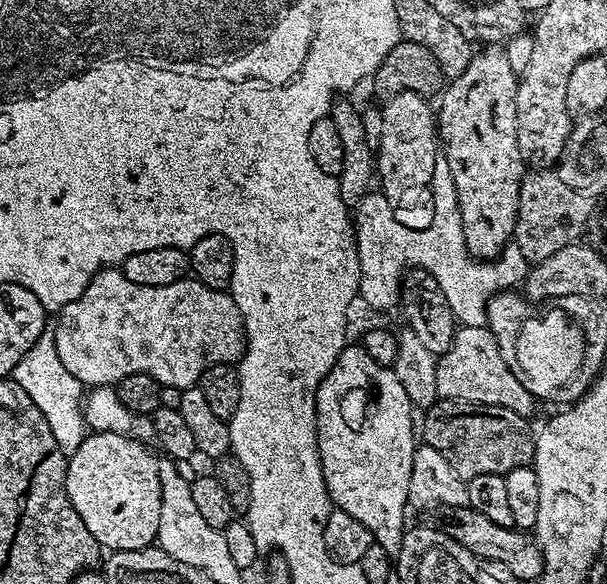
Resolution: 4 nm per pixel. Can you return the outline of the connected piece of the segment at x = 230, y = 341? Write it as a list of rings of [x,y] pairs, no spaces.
[[[109,266],[101,268],[92,276],[92,280],[82,290],[82,294],[74,302],[70,302],[66,307],[59,309],[56,322],[54,322],[54,342],[57,344],[58,357],[62,360],[62,365],[74,374],[74,378],[81,381],[84,386],[114,386],[122,378],[130,374],[150,374],[161,386],[174,386],[181,390],[199,385],[202,373],[215,364],[235,365],[243,356],[246,347],[244,339],[244,319],[234,302],[234,298],[227,291],[219,288],[208,288],[202,281],[195,278],[185,278],[178,282],[170,282],[170,286],[138,286],[138,282],[130,282],[119,267]]]

